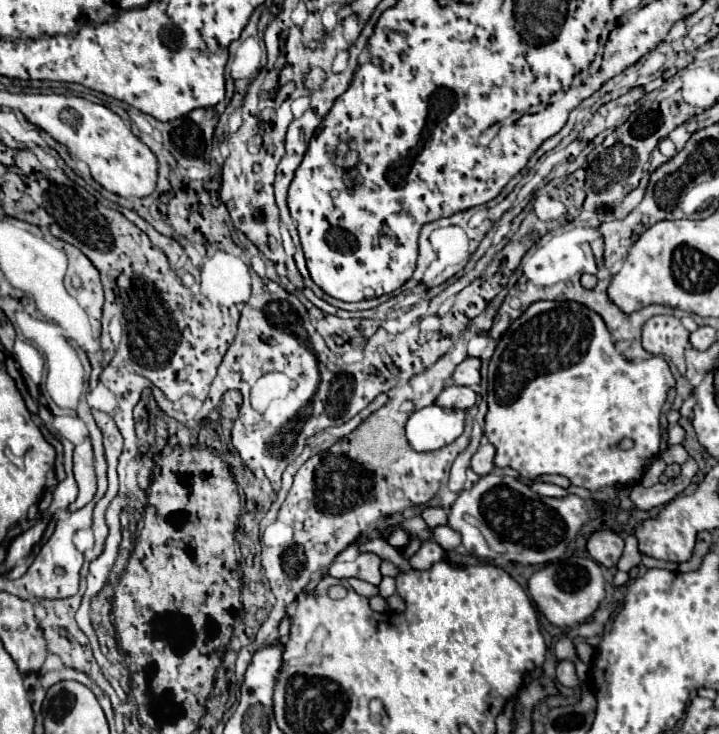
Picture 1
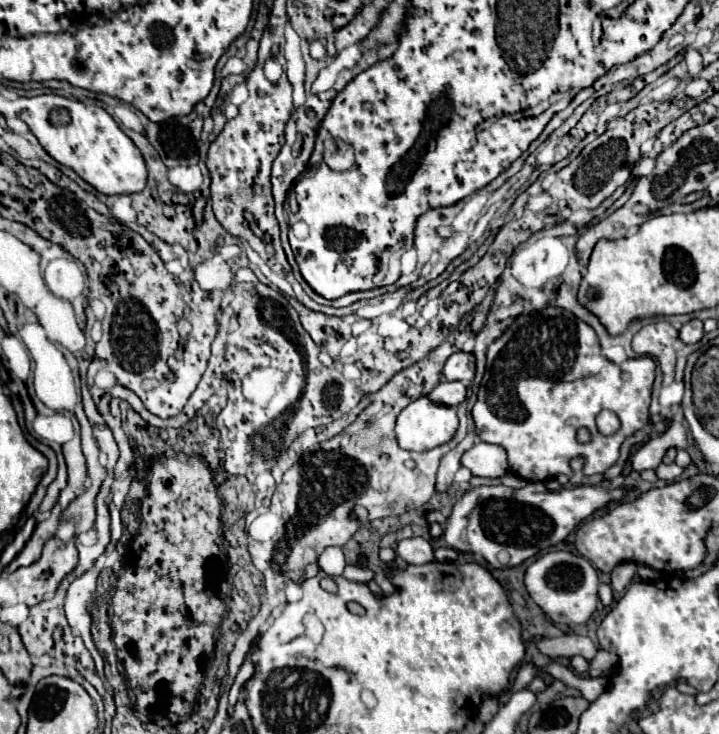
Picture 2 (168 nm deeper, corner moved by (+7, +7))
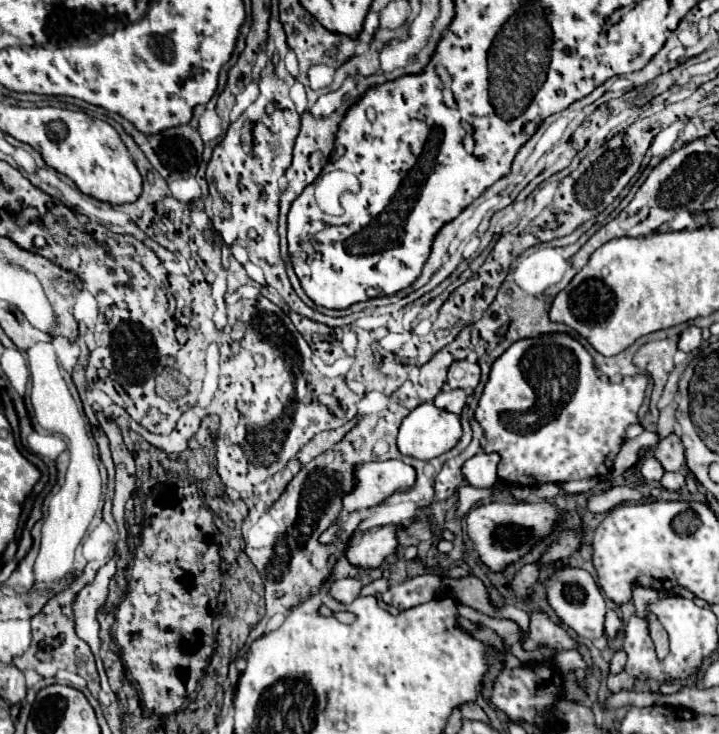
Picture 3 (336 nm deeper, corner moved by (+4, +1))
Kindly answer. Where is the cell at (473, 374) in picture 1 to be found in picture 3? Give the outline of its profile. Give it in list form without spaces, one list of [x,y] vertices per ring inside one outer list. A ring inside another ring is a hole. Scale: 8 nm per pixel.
[[[467,360],[453,362],[447,374],[447,384],[451,388],[475,388],[479,384],[479,364],[471,364]]]

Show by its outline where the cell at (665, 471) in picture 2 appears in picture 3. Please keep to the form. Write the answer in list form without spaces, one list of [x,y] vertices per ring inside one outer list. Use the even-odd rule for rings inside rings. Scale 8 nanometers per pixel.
[[[665,472],[663,478],[659,480],[659,484],[665,490],[681,490],[685,486],[685,476],[681,472]]]

